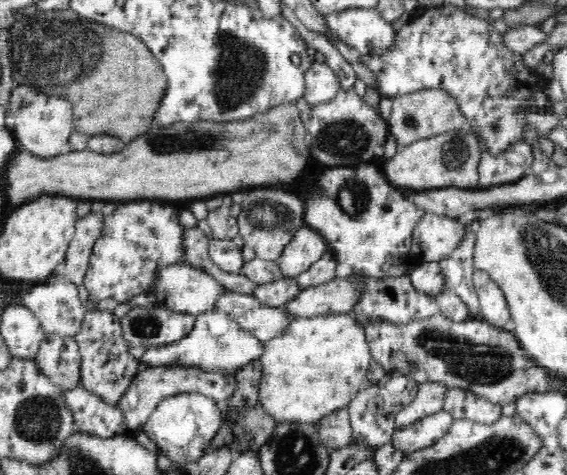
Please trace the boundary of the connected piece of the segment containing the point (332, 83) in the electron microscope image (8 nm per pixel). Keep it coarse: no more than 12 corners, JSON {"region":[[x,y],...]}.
{"region":[[315,60],[305,73],[303,97],[311,106],[341,90],[335,71]]}

